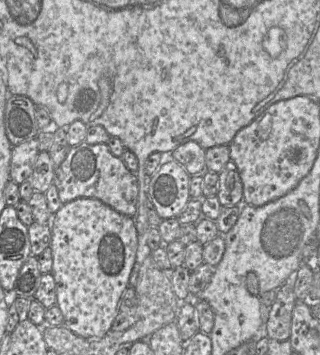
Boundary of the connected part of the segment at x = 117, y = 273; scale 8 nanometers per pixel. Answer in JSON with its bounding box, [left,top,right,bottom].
[50,198,138,338]

